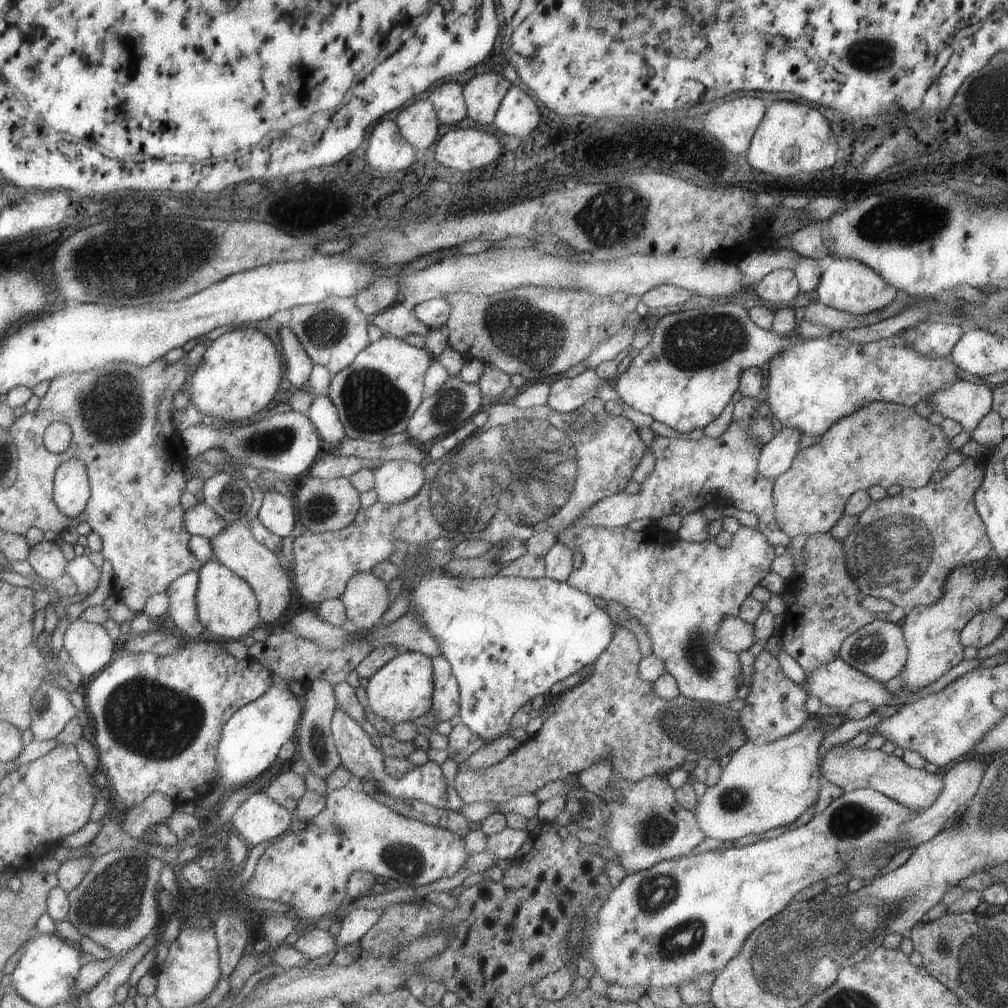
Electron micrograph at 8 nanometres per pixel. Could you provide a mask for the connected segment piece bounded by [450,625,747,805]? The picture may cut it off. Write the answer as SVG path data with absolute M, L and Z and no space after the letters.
M615 625L611 642L592 664L591 675L549 702L553 712L544 719L543 725L537 732L493 766L472 770L461 764L459 768L452 768L456 771L456 775L452 776L450 783L461 802L467 805L473 802L497 804L516 796L534 794L535 790L539 790L549 782L588 770L591 764L599 760L599 754L609 756L609 764L613 768L612 774L637 782L653 774L667 775L675 768L680 768L683 762L691 759L702 762L708 767L707 764L711 762L728 759L739 746L747 742L745 732L739 724L739 714L729 710L724 703L713 705L709 702L689 700L681 695L671 700L663 700L655 696L653 683L643 682L637 678L637 666L640 662L641 654L634 634L623 626Z

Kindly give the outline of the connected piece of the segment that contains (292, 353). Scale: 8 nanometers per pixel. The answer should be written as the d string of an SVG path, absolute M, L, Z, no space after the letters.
M289 326L281 328L280 342L283 342L281 345L287 361L288 380L297 390L303 390L313 374L315 362Z

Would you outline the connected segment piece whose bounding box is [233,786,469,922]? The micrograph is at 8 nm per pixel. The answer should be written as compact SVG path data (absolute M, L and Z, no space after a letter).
M345 786L331 790L325 810L309 824L304 825L303 830L288 830L281 840L266 849L259 860L255 876L241 888L241 892L237 892L233 902L243 902L247 896L250 899L273 900L294 907L293 916L297 920L317 922L319 918L335 916L345 898L350 896L347 892L347 882L355 870L371 872L373 875L394 879L399 884L417 888L444 877L450 878L464 866L468 857L469 853L464 849L464 838L459 838L455 832L406 818L393 808L371 798L363 789L359 792Z

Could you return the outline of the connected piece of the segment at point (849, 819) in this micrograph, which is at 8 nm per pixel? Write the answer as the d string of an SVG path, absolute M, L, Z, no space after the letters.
M856 789L844 793L843 796L833 800L827 808L821 812L815 814L807 824L799 826L799 828L785 831L781 836L777 838L769 838L769 840L761 840L755 842L755 844L747 844L747 846L734 847L732 845L726 845L724 847L717 847L715 850L709 850L707 852L699 854L687 854L685 857L679 856L678 858L671 858L663 860L658 864L655 864L652 868L641 870L635 873L629 873L621 880L621 882L611 888L611 892L603 898L603 904L599 906L599 910L595 912L595 918L593 918L593 924L591 924L591 936L587 940L587 950L582 953L592 964L594 974L599 974L605 982L609 984L619 984L621 988L635 988L635 986L645 986L645 990L649 988L667 988L667 986L681 986L685 982L691 982L695 980L697 976L701 974L714 974L721 972L727 962L739 954L743 942L747 940L747 936L759 926L774 916L777 912L780 912L787 904L793 899L793 896L809 886L809 884L817 883L829 876L837 875L843 870L843 856L849 854L849 852L863 852L863 854L871 854L875 850L881 850L881 854L891 854L893 848L901 851L901 848L906 849L909 847L907 842L901 840L901 834L899 834L899 824L901 822L907 822L911 820L913 816L916 816L913 810L897 804L895 800L891 800L870 789Z

